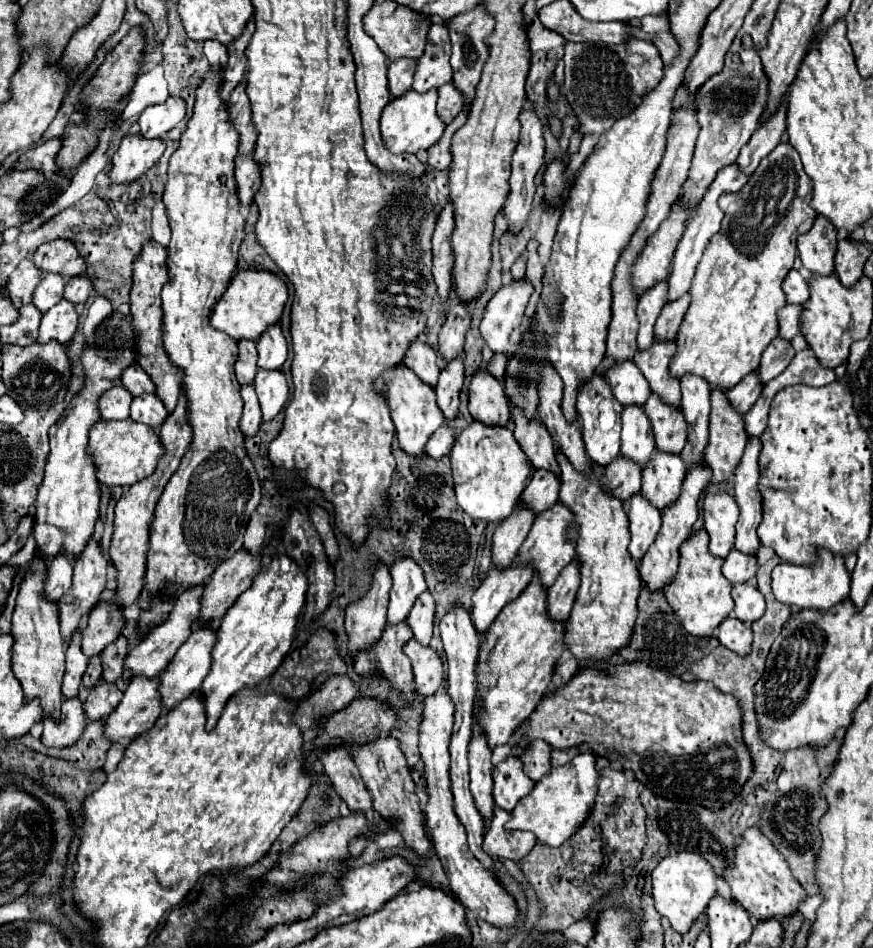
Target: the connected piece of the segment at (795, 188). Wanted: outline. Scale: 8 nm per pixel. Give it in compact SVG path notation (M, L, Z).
M788 141L778 143L778 147L760 161L756 173L750 175L748 183L738 191L742 203L738 203L736 213L724 219L720 231L710 239L706 253L696 267L690 293L684 293L678 301L666 303L656 321L654 337L668 341L674 339L678 333L678 349L670 361L670 373L674 377L680 379L686 373L694 373L710 381L712 389L732 389L744 375L758 367L766 345L770 345L770 341L778 335L778 311L786 307L786 293L782 289L782 281L794 265L796 241L802 233L806 233L806 229L812 227L816 219L816 211L810 207L810 193L812 181L806 179L806 171L802 167L798 151Z

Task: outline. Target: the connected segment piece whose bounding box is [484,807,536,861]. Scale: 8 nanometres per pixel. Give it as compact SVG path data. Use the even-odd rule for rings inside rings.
M494 807L494 817L490 819L488 831L484 835L484 851L488 855L520 861L536 845L536 837L532 833L508 831L504 827L506 821L510 821L510 811Z

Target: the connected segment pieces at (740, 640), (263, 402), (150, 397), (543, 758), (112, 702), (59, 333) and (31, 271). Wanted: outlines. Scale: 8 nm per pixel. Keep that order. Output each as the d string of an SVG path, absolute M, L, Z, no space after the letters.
M734 617L722 621L722 625L716 629L716 637L722 645L726 645L730 651L736 651L738 655L746 655L752 647L752 629Z
M260 369L254 379L254 387L258 393L260 407L262 407L262 419L268 421L276 417L282 411L284 403L288 401L288 393L290 393L284 371L282 369L274 369L274 371Z
M154 393L134 397L134 401L132 401L130 419L138 421L138 423L146 423L146 425L150 425L154 429L160 429L168 415L170 413L168 413L166 405L162 405L162 399L156 397Z
M534 741L526 753L520 757L522 763L524 763L524 771L530 779L538 781L542 779L546 773L552 771L552 761L550 761L550 753L552 753L552 747L544 741Z
M100 679L100 683L86 697L84 711L90 721L104 719L114 711L114 707L120 703L120 699L122 699L122 691L116 687L116 683L108 683L108 681Z
M62 299L58 305L48 309L40 323L40 337L38 343L46 343L56 339L60 343L68 343L78 329L78 313L76 305Z
M24 259L14 273L8 279L8 295L12 299L12 303L20 309L24 305L28 305L32 301L32 293L38 287L38 281L42 281L44 273L38 273L38 269L34 269L34 261Z

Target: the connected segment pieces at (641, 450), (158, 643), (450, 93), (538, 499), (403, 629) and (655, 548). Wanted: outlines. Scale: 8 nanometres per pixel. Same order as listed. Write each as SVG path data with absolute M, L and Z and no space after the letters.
M626 405L622 409L622 447L620 453L640 467L646 465L654 451L654 433L650 433L650 421L646 421L646 411L636 405Z
M204 583L192 587L190 591L184 591L178 595L178 599L174 601L174 609L170 611L168 619L160 625L156 625L152 631L148 631L148 635L128 653L124 667L128 667L132 671L132 675L146 675L146 677L154 677L158 675L174 657L174 653L180 649L180 645L186 641L186 637L190 637L190 633L194 631L194 627L198 625L200 619L200 607L202 607L202 593L204 593Z
M446 83L438 89L438 117L444 123L452 123L452 119L462 111L462 93L454 89L454 83Z
M536 469L532 481L522 493L522 501L526 501L536 513L542 509L550 509L558 501L558 489L560 489L560 477L546 469Z
M406 621L398 625L388 625L386 631L382 631L382 637L370 649L362 649L362 653L356 653L354 665L358 675L380 673L388 677L394 683L394 687L400 689L408 701L412 701L412 665L402 651L402 645L408 639L412 639L412 633Z
M698 465L698 469L690 469L686 479L684 479L684 483L682 483L682 491L680 491L678 499L662 511L662 529L660 529L656 541L646 551L646 555L642 557L642 565L640 565L640 579L648 585L648 589L662 589L662 587L666 587L672 581L672 577L676 575L676 571L678 571L678 557L680 557L680 553L678 553L680 543L690 535L690 531L700 529L702 523L704 523L702 517L698 519L698 499L702 501L702 497L704 497L702 491L708 485L710 485L710 467L708 465Z

